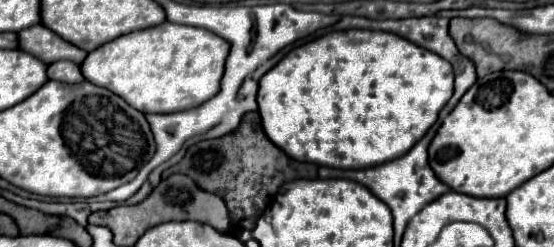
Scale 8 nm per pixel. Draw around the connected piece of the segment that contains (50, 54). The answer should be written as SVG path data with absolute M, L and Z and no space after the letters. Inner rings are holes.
M43 24L25 28L19 32L19 48L35 54L39 60L53 64L57 60L73 60L73 62L83 62L87 58L87 52L73 46L67 40L61 40L59 34L49 30Z

